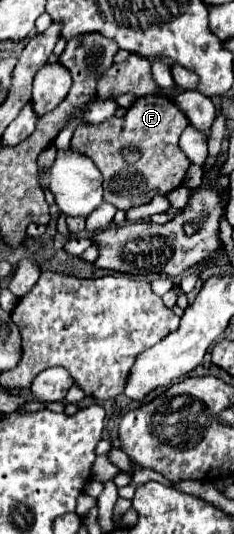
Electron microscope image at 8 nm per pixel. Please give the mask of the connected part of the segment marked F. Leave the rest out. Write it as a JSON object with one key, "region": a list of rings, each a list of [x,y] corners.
{"region":[[[145,95],[123,117],[111,117],[103,125],[81,125],[71,139],[71,149],[91,157],[101,171],[105,201],[127,211],[129,207],[149,203],[155,195],[167,195],[181,185],[189,159],[177,143],[187,123],[187,117],[171,99]]]}

